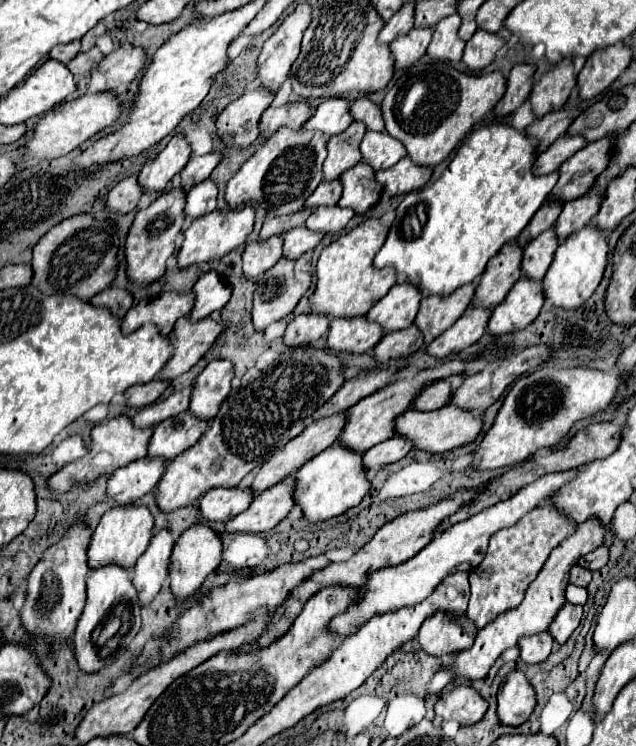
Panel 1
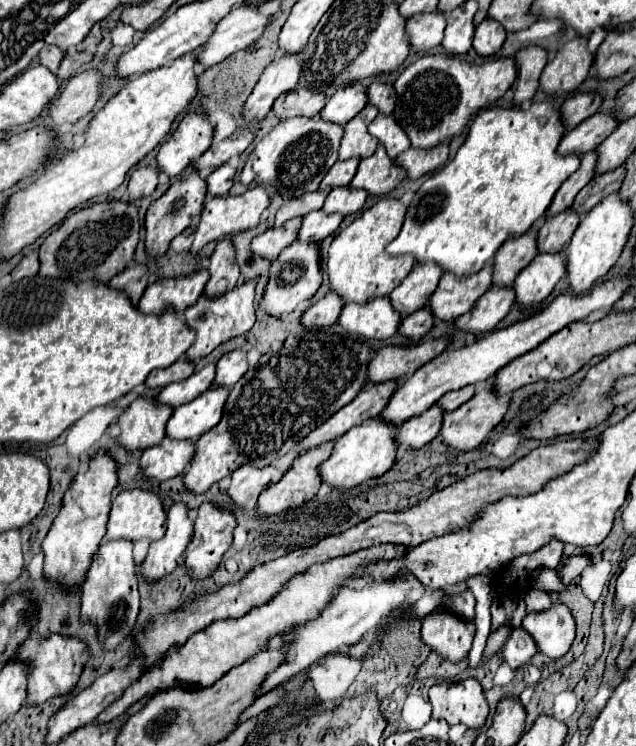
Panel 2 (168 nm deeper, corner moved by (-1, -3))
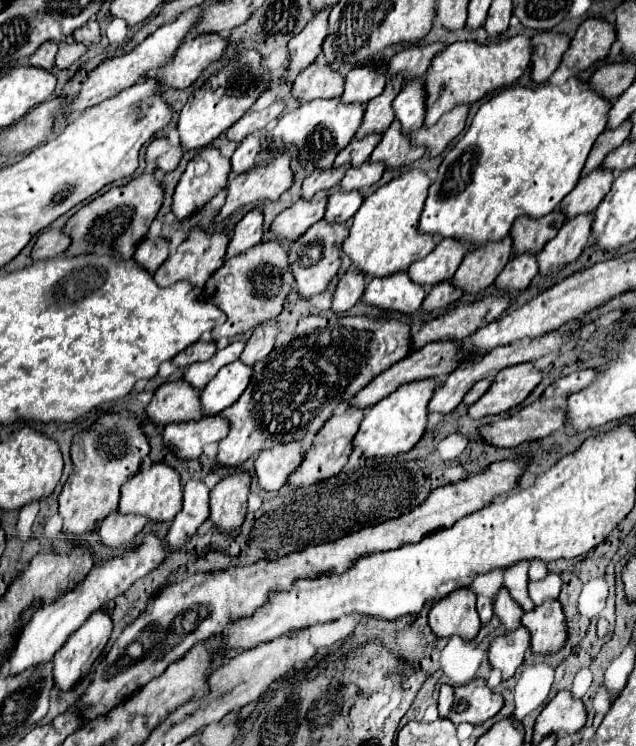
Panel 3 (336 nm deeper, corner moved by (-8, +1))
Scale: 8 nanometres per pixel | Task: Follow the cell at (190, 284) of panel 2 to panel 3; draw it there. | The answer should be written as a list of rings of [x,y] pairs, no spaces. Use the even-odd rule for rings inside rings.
[[[201,226],[191,228],[187,240],[177,248],[177,252],[173,256],[169,256],[165,260],[165,264],[155,272],[155,280],[159,286],[171,286],[179,280],[187,280],[195,286],[203,286],[209,276],[223,264],[225,260],[225,250],[229,244],[231,236],[225,232],[205,232]]]

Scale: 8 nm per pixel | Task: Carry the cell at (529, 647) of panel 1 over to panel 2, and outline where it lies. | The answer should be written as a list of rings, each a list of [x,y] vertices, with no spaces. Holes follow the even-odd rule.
[[[516,628],[512,632],[512,636],[508,638],[508,642],[504,644],[502,654],[504,654],[504,660],[512,668],[518,668],[518,666],[530,662],[530,658],[538,654],[538,646],[534,644],[532,636],[524,628]]]

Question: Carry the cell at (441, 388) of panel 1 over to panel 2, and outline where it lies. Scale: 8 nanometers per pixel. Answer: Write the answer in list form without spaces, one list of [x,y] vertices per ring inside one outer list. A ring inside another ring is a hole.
[[[464,386],[460,390],[452,390],[448,394],[444,394],[436,404],[442,408],[442,410],[456,410],[458,406],[462,406],[466,400],[470,400],[476,392],[476,386]]]

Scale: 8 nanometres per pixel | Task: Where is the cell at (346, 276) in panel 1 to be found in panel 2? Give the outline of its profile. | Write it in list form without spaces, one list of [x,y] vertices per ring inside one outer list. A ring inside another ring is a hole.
[[[382,198],[372,208],[364,210],[348,228],[340,230],[328,250],[328,278],[330,292],[336,292],[346,304],[366,304],[372,298],[390,296],[390,292],[410,274],[414,268],[412,256],[388,256],[384,252],[404,222],[406,206],[394,198]]]

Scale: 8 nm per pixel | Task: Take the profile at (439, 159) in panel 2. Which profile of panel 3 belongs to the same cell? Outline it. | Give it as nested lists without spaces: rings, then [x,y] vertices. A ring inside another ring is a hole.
[[[459,104],[455,106],[451,112],[443,114],[439,118],[437,124],[433,126],[421,126],[419,130],[415,130],[413,136],[413,144],[425,146],[427,154],[433,158],[437,154],[441,154],[447,144],[461,134],[461,130],[465,128],[465,120],[469,114],[469,104]]]

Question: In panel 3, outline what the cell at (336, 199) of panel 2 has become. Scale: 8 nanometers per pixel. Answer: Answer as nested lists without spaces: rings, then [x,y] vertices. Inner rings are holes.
[[[365,162],[365,164],[359,164],[359,166],[351,166],[347,170],[345,178],[341,180],[341,188],[343,190],[367,188],[381,178],[383,170],[385,170],[383,162]]]

